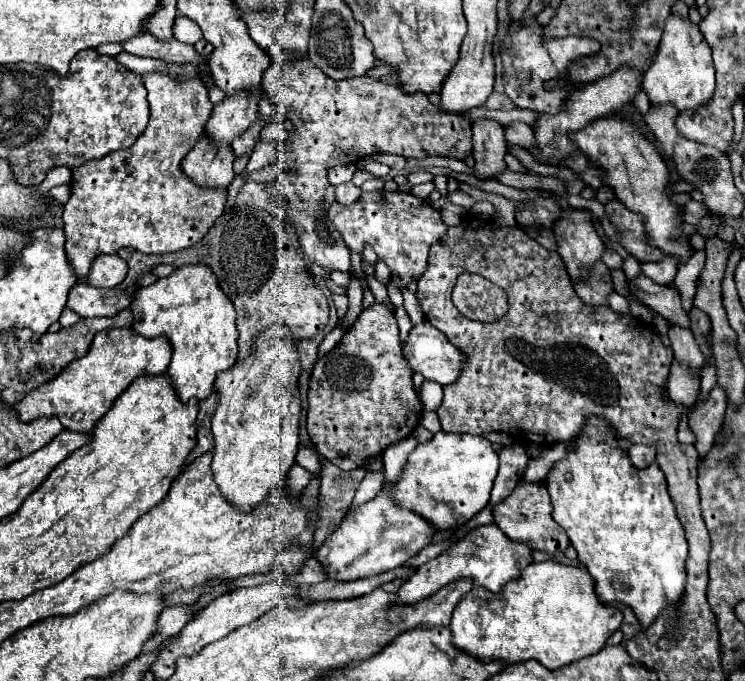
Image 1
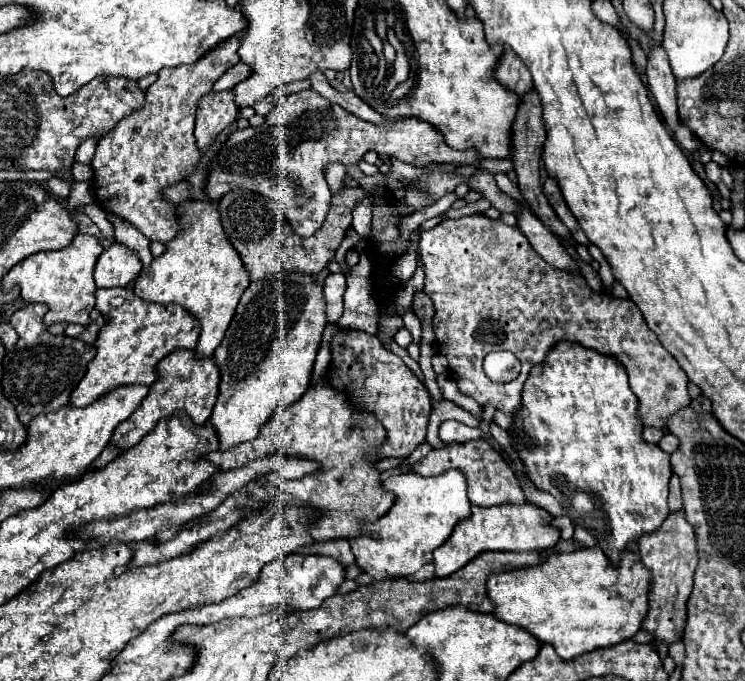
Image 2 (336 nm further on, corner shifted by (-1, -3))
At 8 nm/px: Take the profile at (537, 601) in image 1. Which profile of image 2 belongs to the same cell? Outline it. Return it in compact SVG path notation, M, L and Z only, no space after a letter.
M582 548L576 552L550 556L544 562L530 568L526 566L504 574L492 574L486 586L488 586L488 596L496 604L494 616L498 620L526 628L540 642L552 644L562 660L570 660L574 656L630 640L642 628L642 622L648 612L650 570L642 566L638 554L630 550L624 550L620 562L614 564L606 558L606 554L600 548Z

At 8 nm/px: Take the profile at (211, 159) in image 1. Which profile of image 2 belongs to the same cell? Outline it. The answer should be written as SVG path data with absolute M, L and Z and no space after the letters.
M234 90L208 92L196 110L196 144L200 150L206 150L216 136L236 120L238 106L234 104Z

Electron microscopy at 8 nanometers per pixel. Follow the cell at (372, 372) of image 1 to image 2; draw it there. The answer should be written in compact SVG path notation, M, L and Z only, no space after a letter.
M340 330L332 340L332 364L328 374L336 390L348 394L360 410L376 414L388 430L388 440L378 450L378 456L406 458L426 440L430 394L402 358L386 350L376 336L358 330Z

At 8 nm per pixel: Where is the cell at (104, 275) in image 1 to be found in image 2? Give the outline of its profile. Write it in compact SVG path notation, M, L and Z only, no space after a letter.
M114 242L98 258L94 282L98 288L114 288L130 284L142 270L142 262L134 250Z

